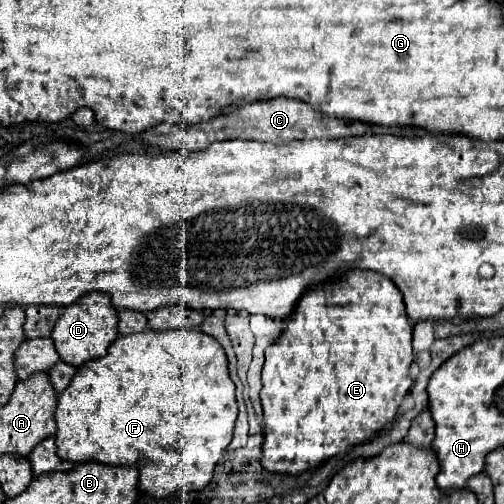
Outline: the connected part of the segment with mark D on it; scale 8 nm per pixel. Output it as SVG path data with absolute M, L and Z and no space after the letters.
M90 291L78 297L72 305L66 305L62 317L56 321L52 329L52 339L60 359L66 363L72 363L74 367L80 367L90 359L104 357L108 351L108 345L116 337L118 337L118 315L110 303L110 297L102 291Z

